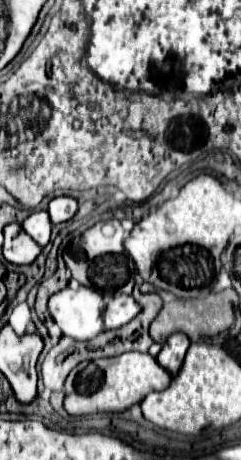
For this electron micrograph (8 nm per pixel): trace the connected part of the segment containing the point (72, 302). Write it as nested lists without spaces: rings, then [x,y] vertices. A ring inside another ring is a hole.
[[[65,287],[53,293],[47,309],[61,333],[77,341],[89,341],[103,331],[105,303],[103,297],[89,287]]]

